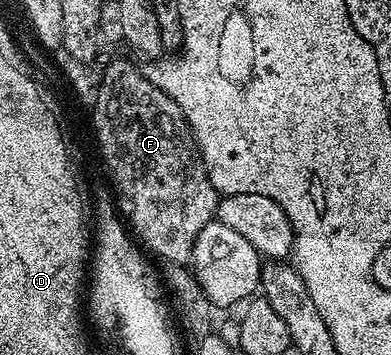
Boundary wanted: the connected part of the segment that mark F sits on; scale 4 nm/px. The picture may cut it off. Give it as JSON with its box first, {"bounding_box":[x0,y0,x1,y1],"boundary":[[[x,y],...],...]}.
{"bounding_box":[97,59,219,263],"boundary":[[[127,59],[109,60],[109,71],[104,76],[97,126],[128,211],[128,225],[146,251],[160,250],[167,263],[188,263],[199,232],[214,221],[219,201],[193,141],[193,132],[179,104],[151,84],[148,73],[140,74]]]}

